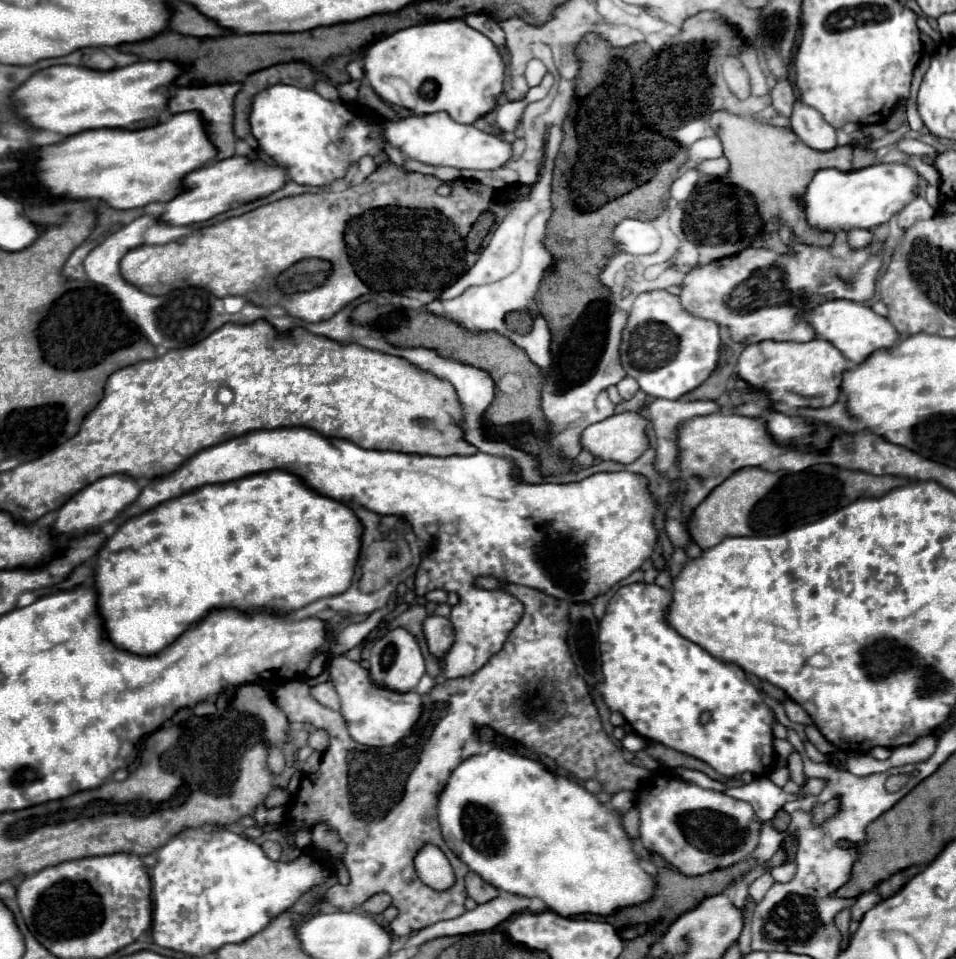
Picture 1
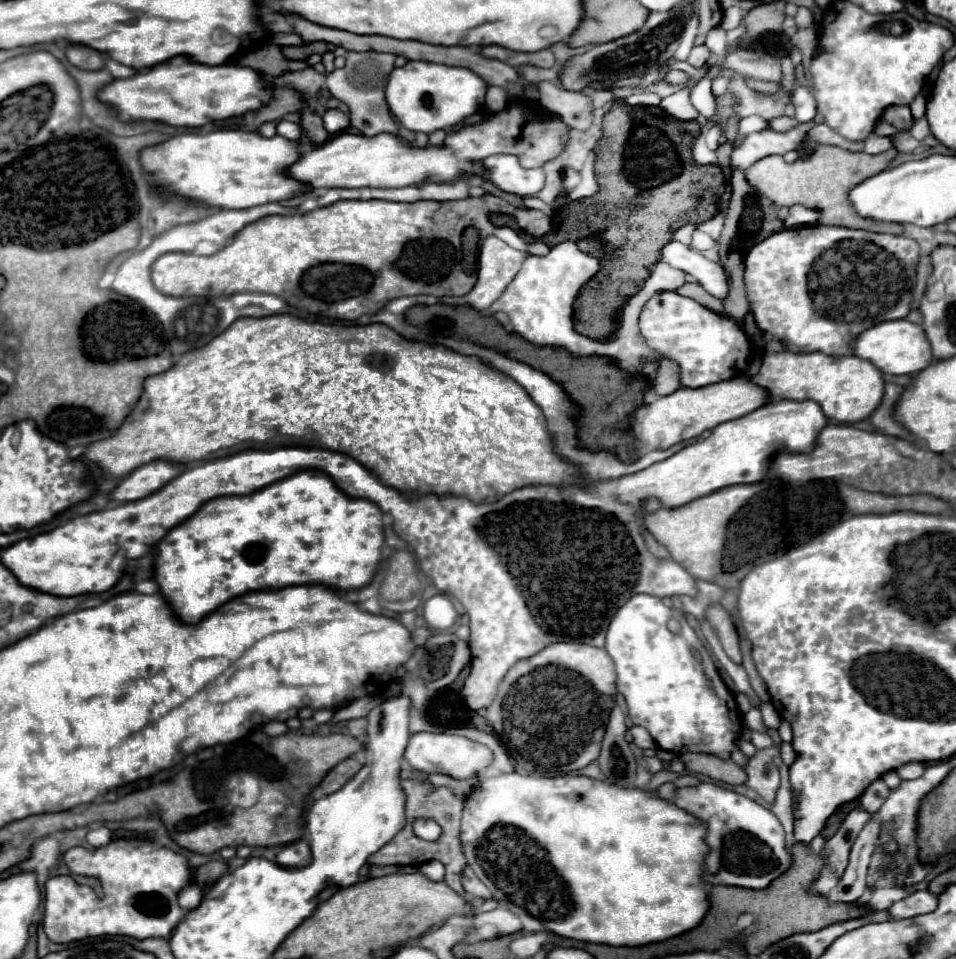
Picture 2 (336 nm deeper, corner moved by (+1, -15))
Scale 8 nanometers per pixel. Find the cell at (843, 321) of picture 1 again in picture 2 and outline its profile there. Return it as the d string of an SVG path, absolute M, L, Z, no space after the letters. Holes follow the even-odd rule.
M908 319L884 321L864 333L860 333L854 343L854 355L862 357L866 361L872 361L882 373L890 373L890 375L906 375L906 373L914 375L934 361L932 347L924 335L924 329L916 323L910 323Z

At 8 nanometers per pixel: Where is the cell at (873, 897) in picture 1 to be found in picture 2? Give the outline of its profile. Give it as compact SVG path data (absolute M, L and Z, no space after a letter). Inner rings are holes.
M914 891L906 899L894 903L890 907L890 913L894 919L910 919L916 915L932 913L938 907L938 895L930 891Z

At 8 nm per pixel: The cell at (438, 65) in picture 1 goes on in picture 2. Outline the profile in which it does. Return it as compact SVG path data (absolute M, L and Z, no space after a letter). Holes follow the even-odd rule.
M408 61L404 67L396 67L390 73L386 85L386 101L392 115L412 131L432 133L436 129L450 129L474 115L484 105L486 83L476 73L464 67L444 67L438 63Z

